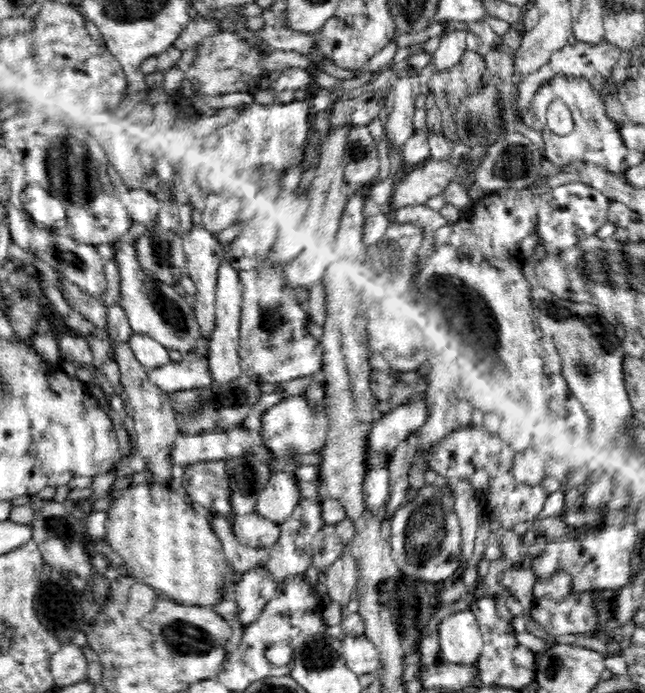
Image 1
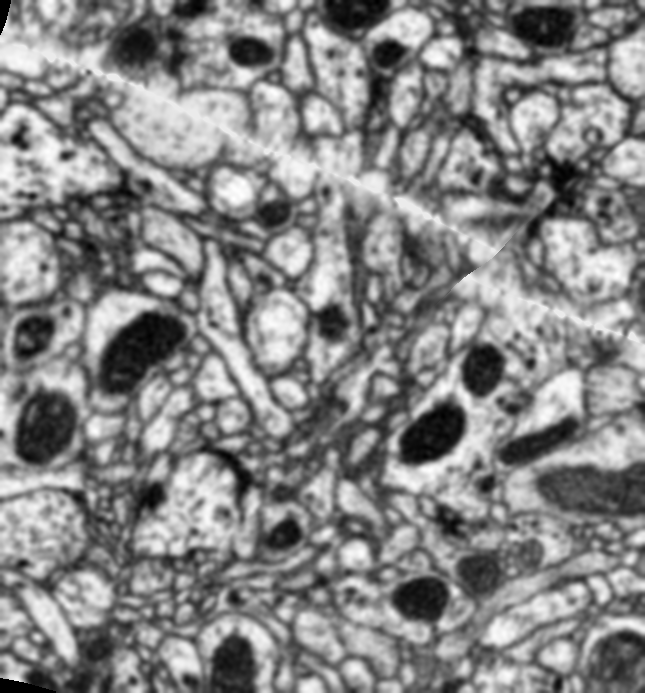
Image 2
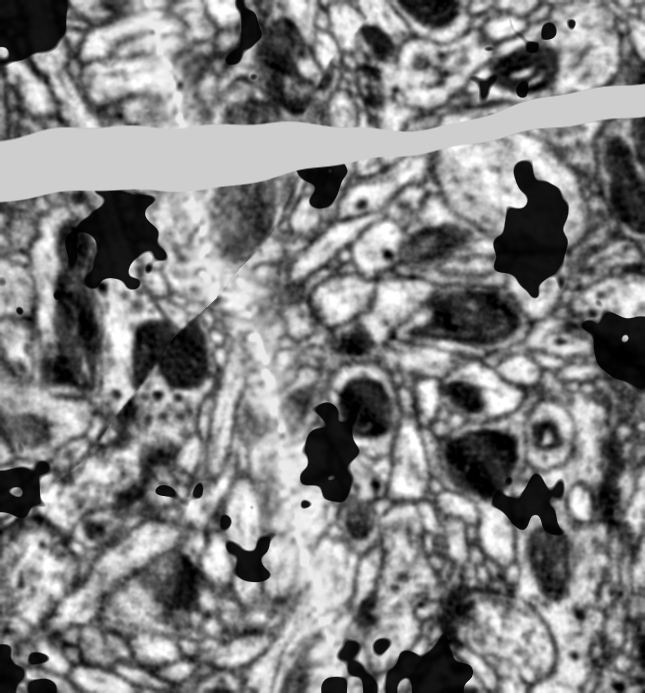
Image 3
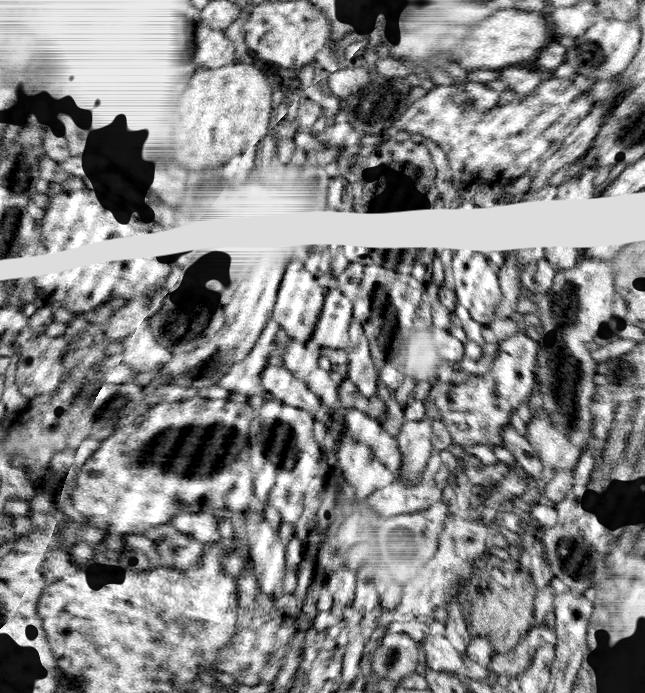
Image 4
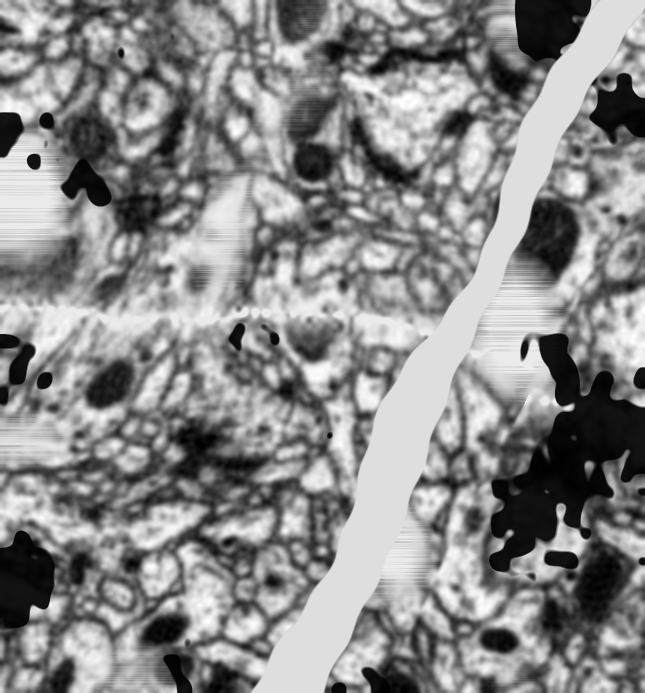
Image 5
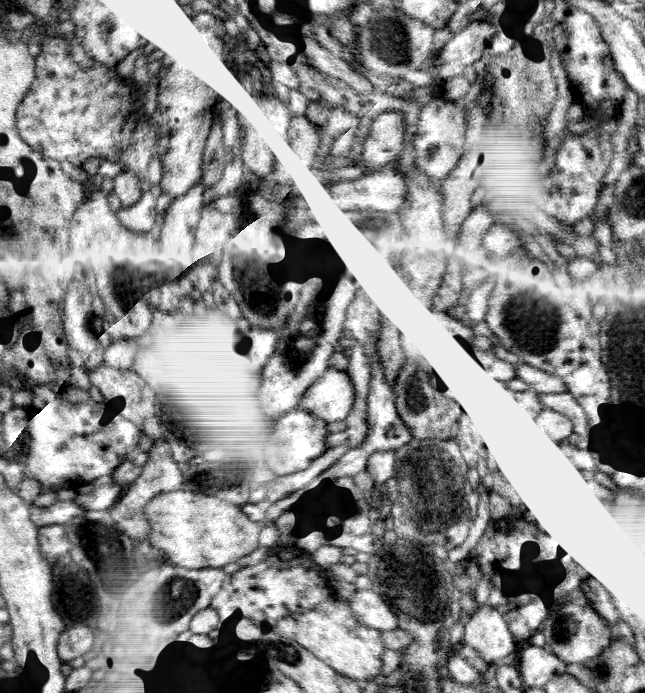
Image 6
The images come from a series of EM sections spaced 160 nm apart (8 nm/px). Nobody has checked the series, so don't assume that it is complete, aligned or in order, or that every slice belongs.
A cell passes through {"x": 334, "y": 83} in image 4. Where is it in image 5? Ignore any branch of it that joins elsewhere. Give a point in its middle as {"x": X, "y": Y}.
{"x": 245, "y": 623}

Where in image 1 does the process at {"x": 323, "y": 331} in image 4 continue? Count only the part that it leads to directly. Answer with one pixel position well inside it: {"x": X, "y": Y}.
{"x": 294, "y": 427}

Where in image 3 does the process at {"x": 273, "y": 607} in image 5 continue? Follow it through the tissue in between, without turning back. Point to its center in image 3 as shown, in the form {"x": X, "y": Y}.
{"x": 342, "y": 111}

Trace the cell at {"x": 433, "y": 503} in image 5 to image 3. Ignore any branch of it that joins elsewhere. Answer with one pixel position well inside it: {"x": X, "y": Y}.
{"x": 373, "y": 251}

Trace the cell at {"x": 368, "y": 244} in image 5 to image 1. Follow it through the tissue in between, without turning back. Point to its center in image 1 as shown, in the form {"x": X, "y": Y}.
{"x": 308, "y": 270}

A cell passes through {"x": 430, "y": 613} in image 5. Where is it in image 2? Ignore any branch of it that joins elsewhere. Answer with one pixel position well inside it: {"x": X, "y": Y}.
{"x": 318, "y": 116}

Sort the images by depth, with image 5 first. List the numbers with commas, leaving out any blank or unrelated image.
5, 2, 1, 3, 6, 4

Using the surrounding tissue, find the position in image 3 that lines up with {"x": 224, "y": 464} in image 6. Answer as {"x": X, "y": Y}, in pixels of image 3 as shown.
{"x": 445, "y": 258}

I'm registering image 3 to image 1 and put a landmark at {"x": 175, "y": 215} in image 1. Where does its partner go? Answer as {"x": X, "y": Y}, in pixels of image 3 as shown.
{"x": 459, "y": 501}

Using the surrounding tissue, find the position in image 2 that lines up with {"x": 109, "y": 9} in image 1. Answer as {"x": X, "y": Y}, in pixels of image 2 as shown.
{"x": 77, "y": 597}

